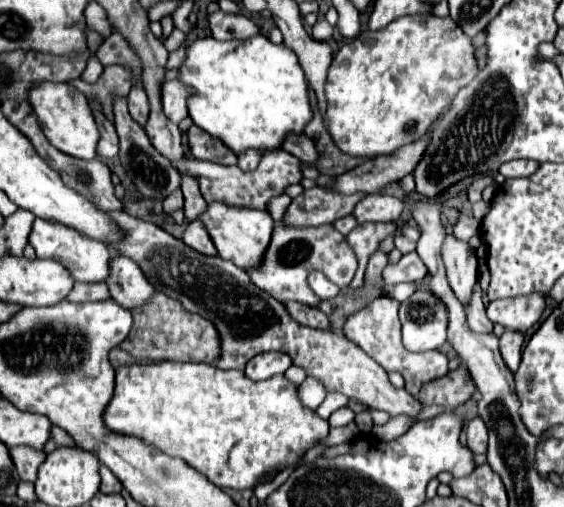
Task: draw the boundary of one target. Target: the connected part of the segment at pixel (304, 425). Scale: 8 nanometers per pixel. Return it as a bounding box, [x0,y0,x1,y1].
[103,362,329,490]

